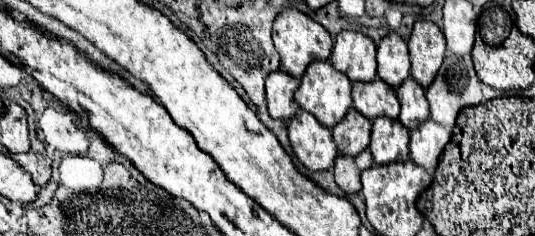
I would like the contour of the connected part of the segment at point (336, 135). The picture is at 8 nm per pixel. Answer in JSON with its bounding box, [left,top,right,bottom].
[333,108,371,156]

